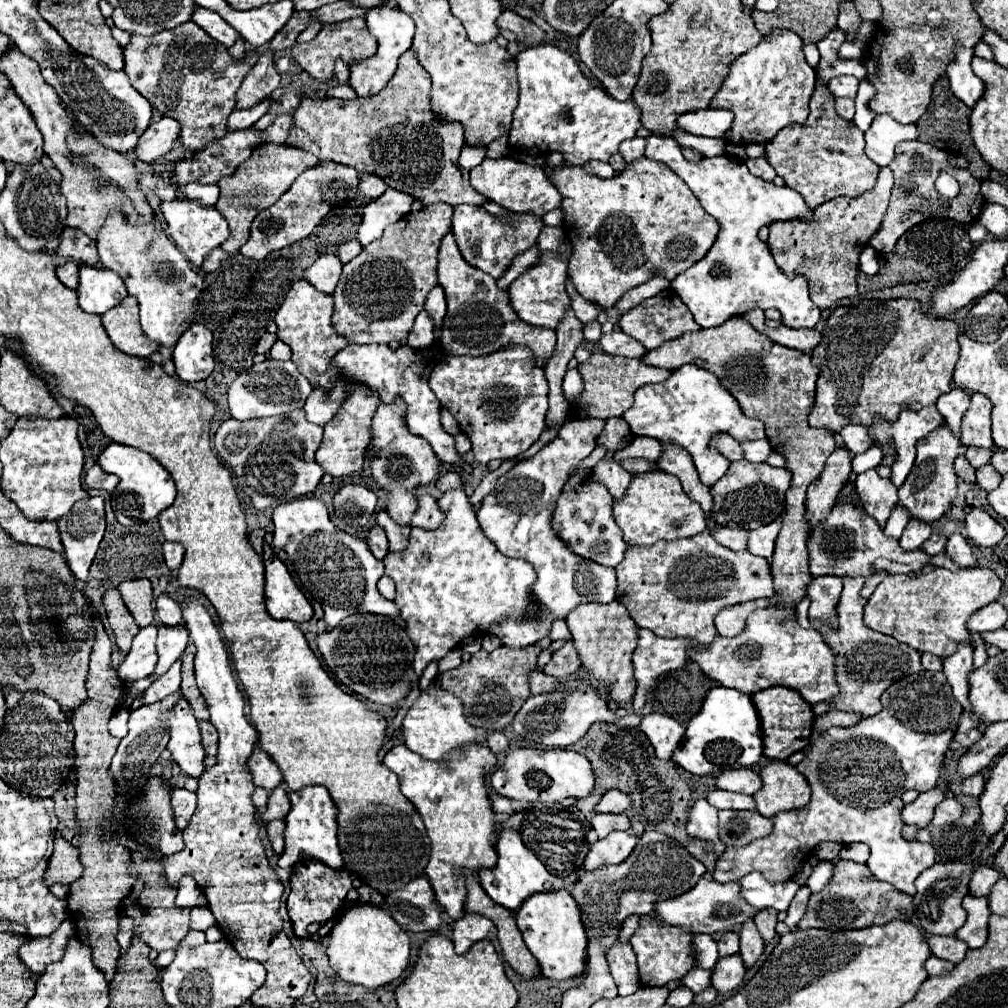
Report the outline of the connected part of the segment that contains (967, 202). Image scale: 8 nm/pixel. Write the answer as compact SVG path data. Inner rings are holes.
M901 141L895 147L895 159L889 163L893 175L895 175L895 187L891 193L891 203L885 215L885 221L881 225L881 229L877 231L875 237L871 237L869 245L875 247L879 253L891 253L897 239L909 231L913 225L923 223L931 217L947 217L947 219L955 219L959 223L975 223L977 217L983 211L985 201L981 201L981 181L975 179L967 169L961 169L953 163L949 163L949 155L929 143L921 143L921 141ZM941 171L947 171L949 175L953 175L959 185L961 185L961 195L957 199L941 199L939 193L935 191L935 179Z

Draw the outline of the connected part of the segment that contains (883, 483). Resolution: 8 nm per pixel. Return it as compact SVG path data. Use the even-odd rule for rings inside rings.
M869 469L861 475L857 475L855 485L857 485L857 493L863 501L865 511L879 525L885 525L891 509L897 503L897 487L891 483L891 479L879 477L875 469Z

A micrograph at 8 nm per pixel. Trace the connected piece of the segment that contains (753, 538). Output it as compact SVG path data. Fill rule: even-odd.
M781 517L775 519L769 525L763 525L761 529L755 529L749 533L749 551L753 555L761 555L765 559L771 559L775 549L775 539L781 529Z

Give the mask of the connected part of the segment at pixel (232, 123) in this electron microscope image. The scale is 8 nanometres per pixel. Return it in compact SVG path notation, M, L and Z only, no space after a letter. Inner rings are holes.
M265 99L261 101L257 107L251 107L251 109L235 109L231 115L229 115L229 129L231 131L237 131L237 129L249 129L255 121L259 121L267 109L271 107L271 99Z

